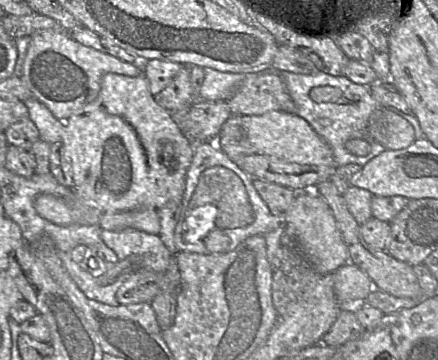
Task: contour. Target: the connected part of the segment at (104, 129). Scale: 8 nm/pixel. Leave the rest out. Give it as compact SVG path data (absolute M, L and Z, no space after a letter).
M142 72L135 77L105 74L96 99L64 121L60 142L63 159L71 163L71 188L79 198L96 206L103 214L143 208L159 210L170 202L180 202L182 199L186 171L193 158L193 146L174 121L172 113L155 102Z

